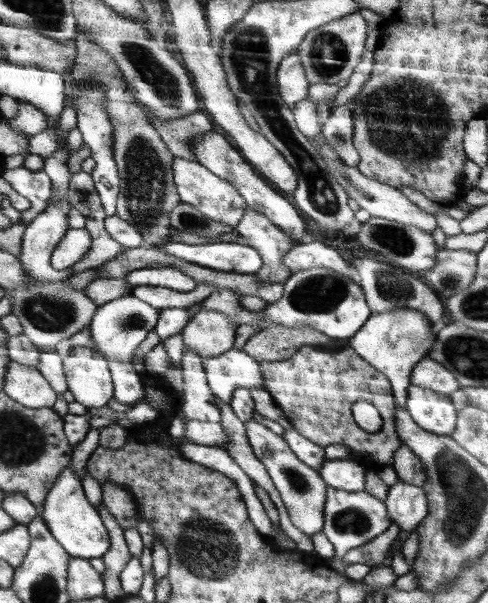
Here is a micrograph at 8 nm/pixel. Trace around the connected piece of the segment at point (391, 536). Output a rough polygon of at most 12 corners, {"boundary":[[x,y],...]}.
{"boundary":[[391,525],[343,558],[329,557],[328,567],[344,574],[352,563],[374,566],[383,561],[401,529]]}

